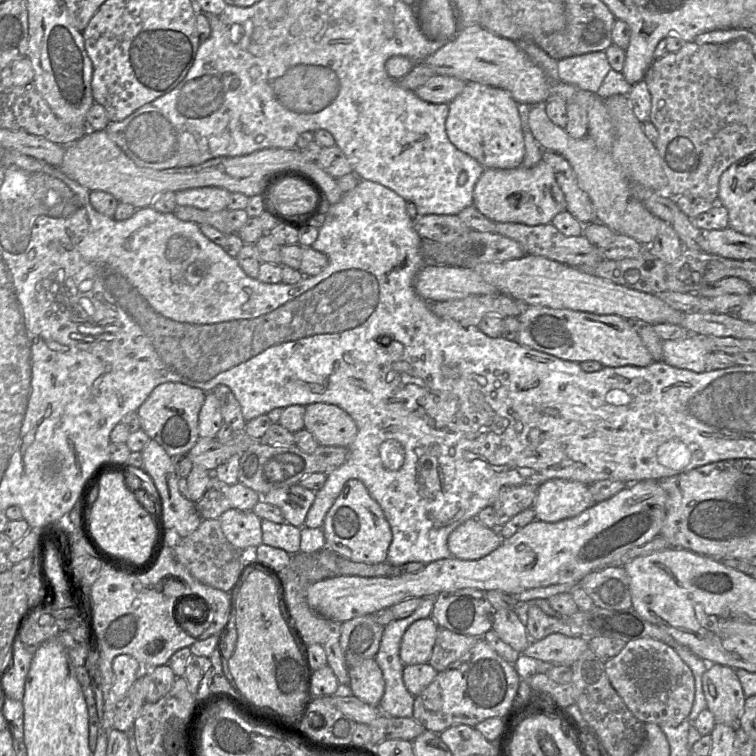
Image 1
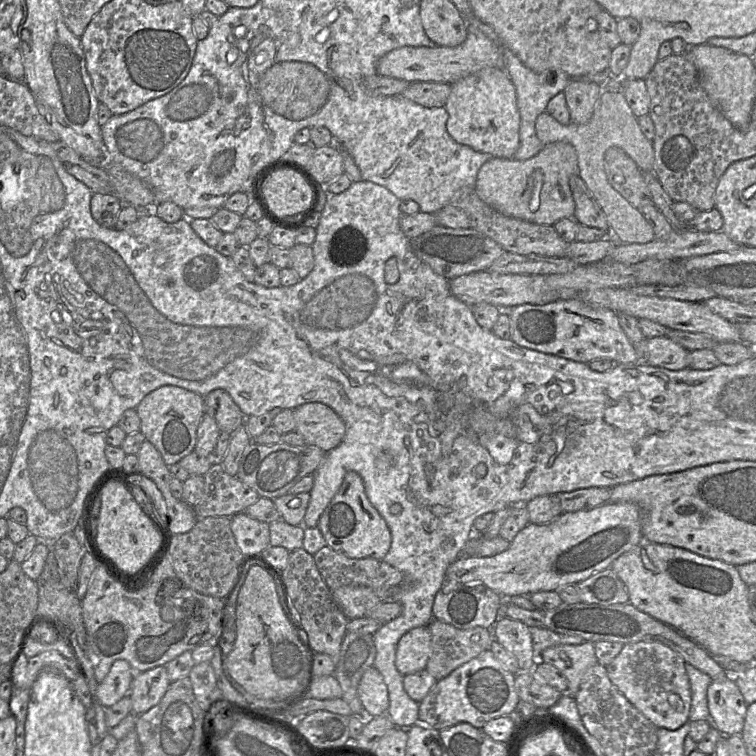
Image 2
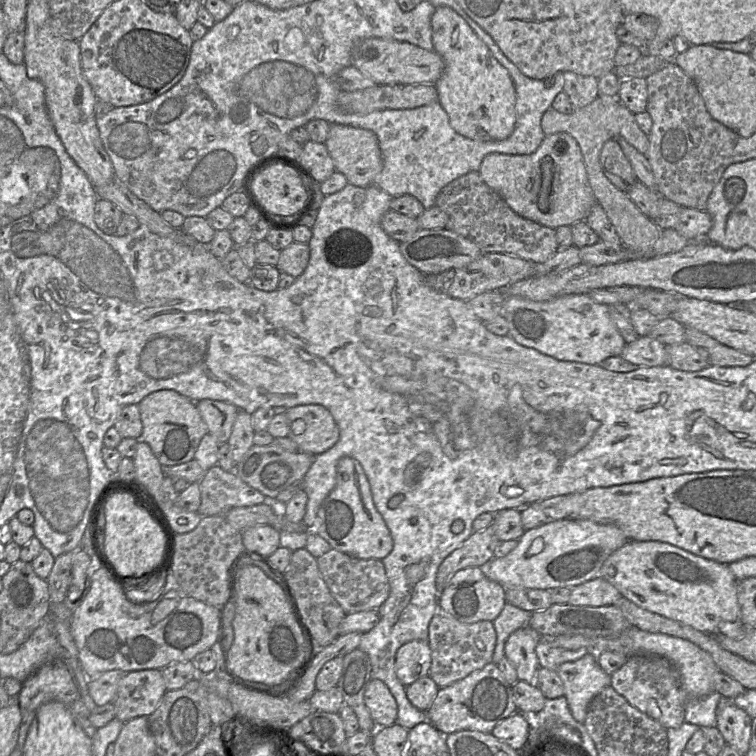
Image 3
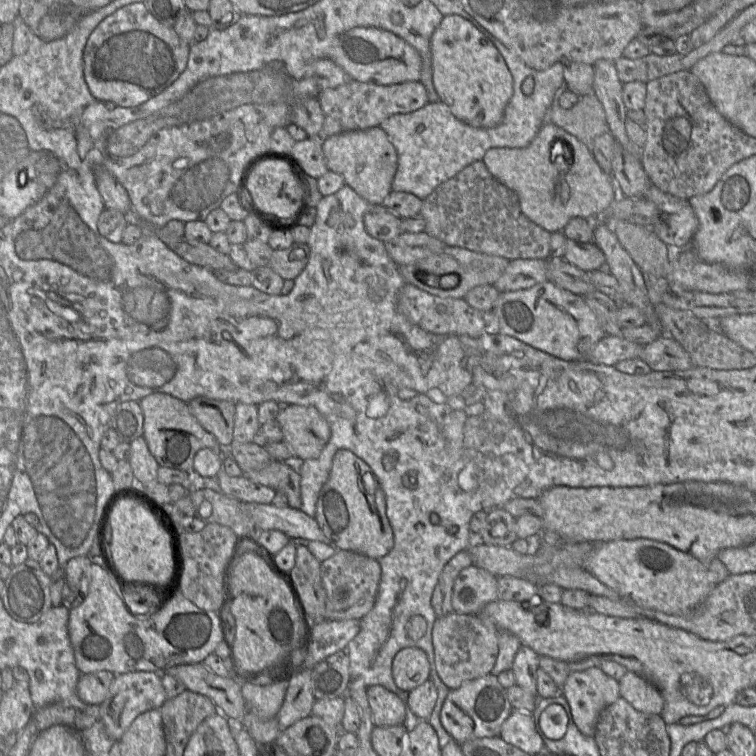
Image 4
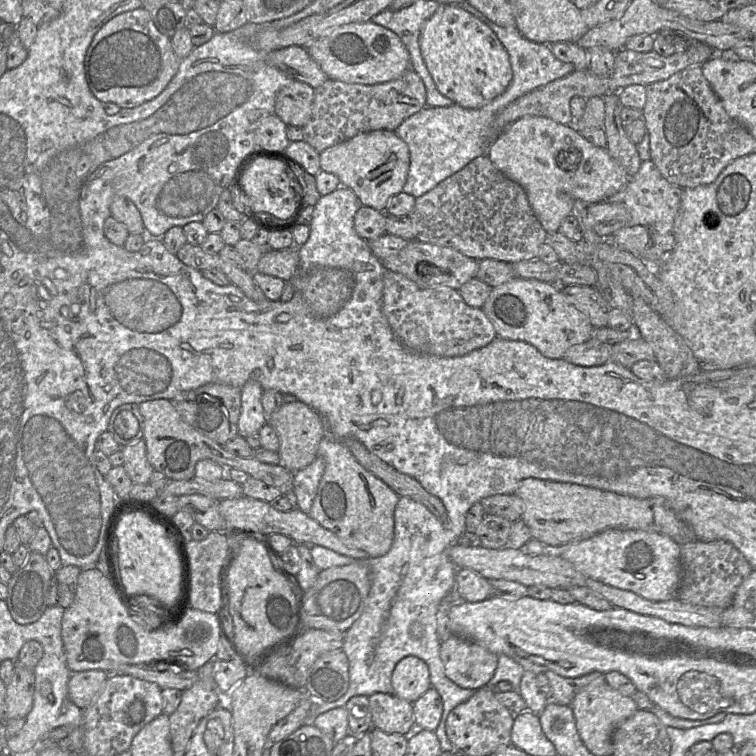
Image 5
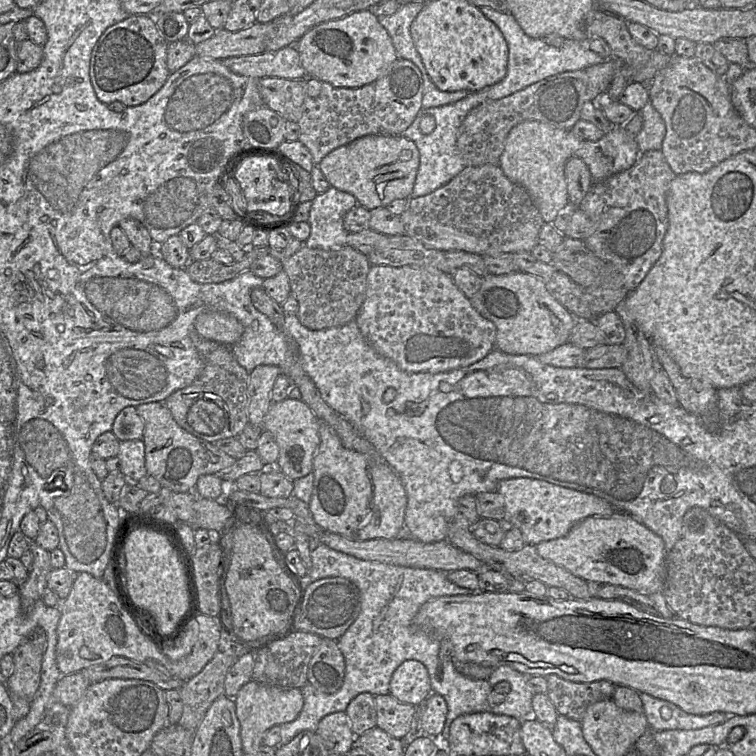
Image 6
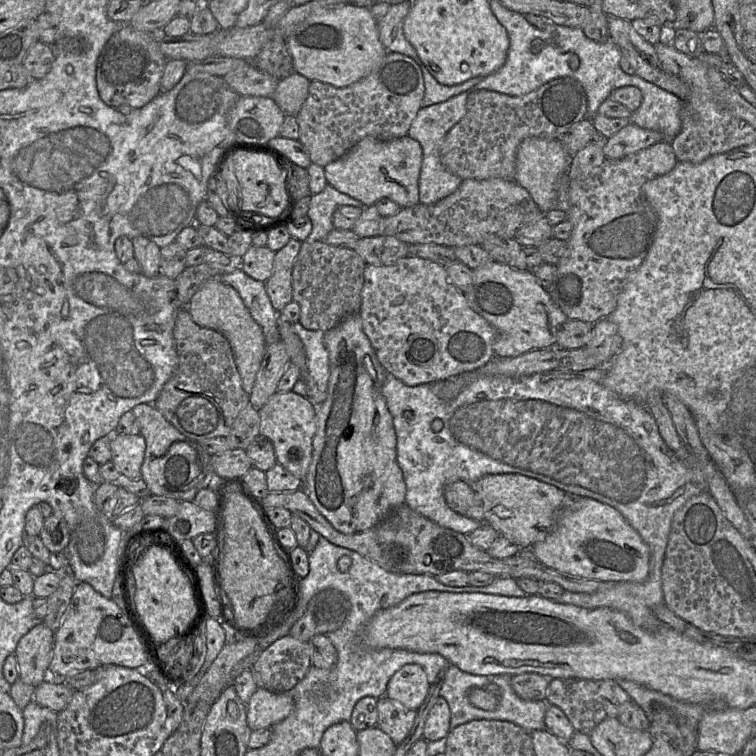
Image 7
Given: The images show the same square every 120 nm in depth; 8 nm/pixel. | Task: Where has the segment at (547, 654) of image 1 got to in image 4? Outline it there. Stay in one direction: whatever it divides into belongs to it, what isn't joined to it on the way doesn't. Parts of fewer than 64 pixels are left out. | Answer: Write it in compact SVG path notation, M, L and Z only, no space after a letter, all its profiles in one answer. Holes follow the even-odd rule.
M598 666L569 674L561 694L570 707L573 721L579 731L593 737L601 711L619 697L619 684Z

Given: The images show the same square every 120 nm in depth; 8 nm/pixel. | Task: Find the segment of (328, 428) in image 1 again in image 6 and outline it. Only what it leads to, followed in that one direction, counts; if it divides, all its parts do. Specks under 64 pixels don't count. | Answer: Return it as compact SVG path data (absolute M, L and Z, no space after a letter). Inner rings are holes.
M291 398L272 403L264 418L263 430L273 435L279 447L279 457L274 468L292 481L313 472L313 460L320 444L320 422L305 402Z

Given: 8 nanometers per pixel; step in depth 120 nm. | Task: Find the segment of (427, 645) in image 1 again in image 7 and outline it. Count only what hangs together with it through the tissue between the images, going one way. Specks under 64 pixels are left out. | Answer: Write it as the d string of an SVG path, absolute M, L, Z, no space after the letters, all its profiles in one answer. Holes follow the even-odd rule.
M407 664L396 671L388 681L386 697L409 710L417 710L424 702L430 684L424 669Z

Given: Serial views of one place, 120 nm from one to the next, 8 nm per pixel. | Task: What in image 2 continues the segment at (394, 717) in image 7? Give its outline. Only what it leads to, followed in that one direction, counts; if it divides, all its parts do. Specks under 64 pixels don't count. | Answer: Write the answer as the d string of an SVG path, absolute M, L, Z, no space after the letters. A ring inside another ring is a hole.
M374 666L363 673L357 692L368 717L386 714L389 706L388 690L383 676Z

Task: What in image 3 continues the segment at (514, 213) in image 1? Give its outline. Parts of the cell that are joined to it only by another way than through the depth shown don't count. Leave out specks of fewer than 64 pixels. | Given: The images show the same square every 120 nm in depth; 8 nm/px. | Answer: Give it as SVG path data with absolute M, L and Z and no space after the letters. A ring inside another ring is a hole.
M568 133L545 135L537 150L528 155L488 154L482 160L479 173L515 213L553 229L585 221L597 203L580 146Z

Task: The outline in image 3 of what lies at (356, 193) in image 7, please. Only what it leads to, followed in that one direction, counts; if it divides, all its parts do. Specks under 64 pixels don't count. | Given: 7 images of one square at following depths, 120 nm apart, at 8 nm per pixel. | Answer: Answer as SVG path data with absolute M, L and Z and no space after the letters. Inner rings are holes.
M330 124L328 136L324 142L331 156L335 170L342 173L348 183L366 187L373 184L375 177L383 167L381 152L376 134L368 129L342 124Z

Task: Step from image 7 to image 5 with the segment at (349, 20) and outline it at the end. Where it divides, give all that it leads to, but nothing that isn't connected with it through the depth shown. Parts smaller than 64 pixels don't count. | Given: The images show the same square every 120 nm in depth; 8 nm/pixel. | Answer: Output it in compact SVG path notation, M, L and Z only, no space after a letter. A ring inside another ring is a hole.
M371 20L338 26L306 47L329 79L372 85L399 78L410 69L410 55L397 34Z

